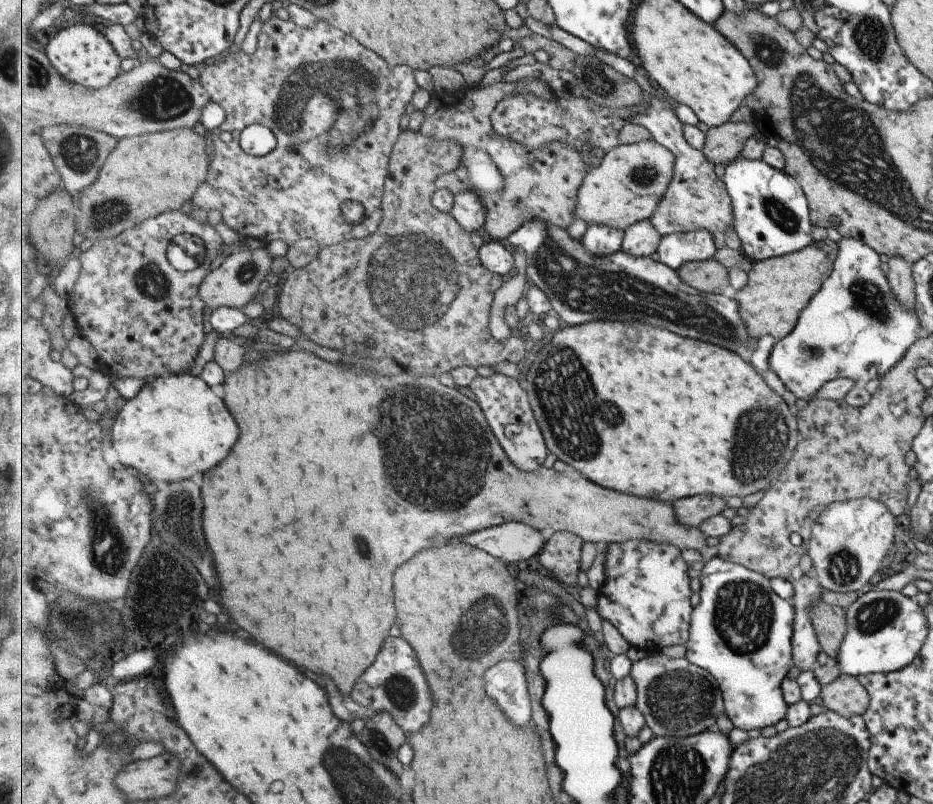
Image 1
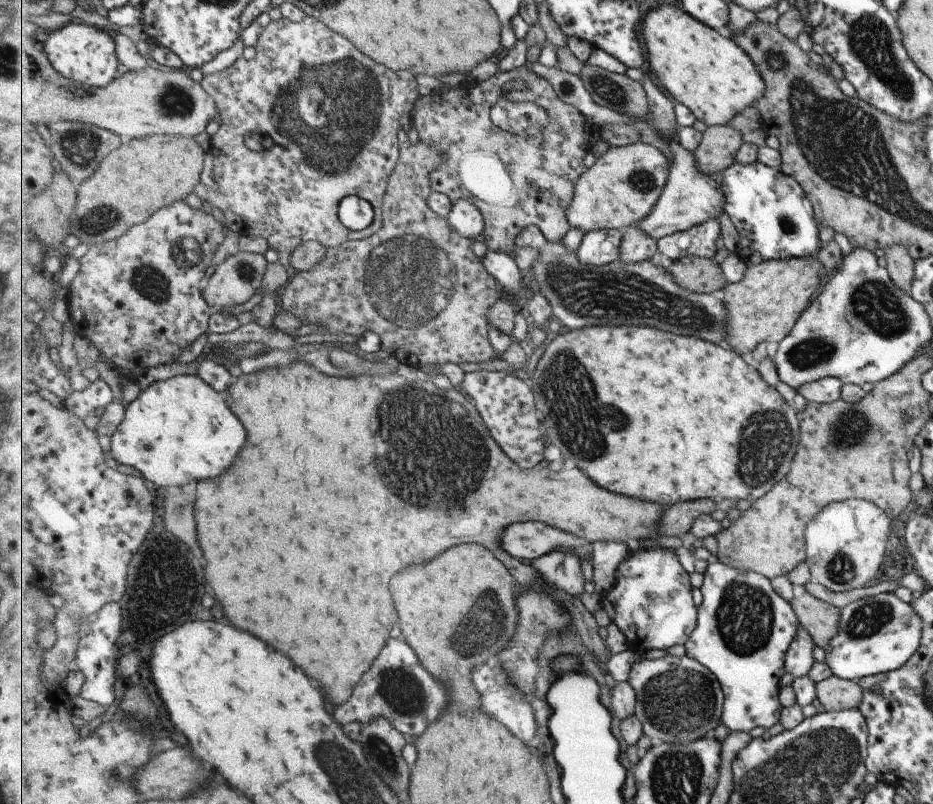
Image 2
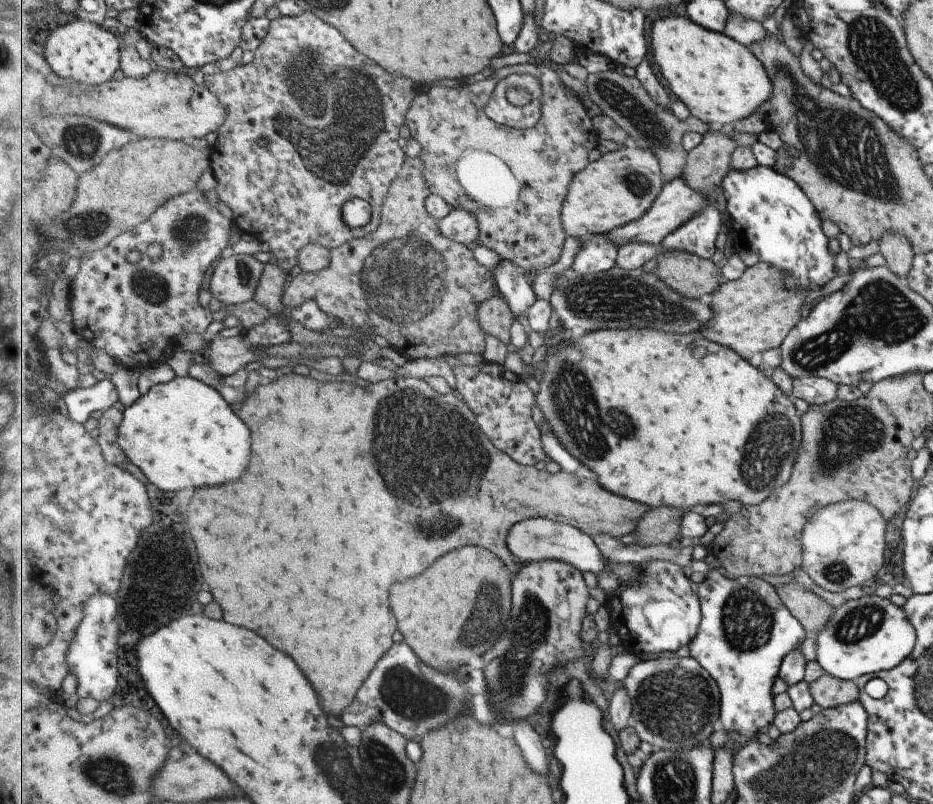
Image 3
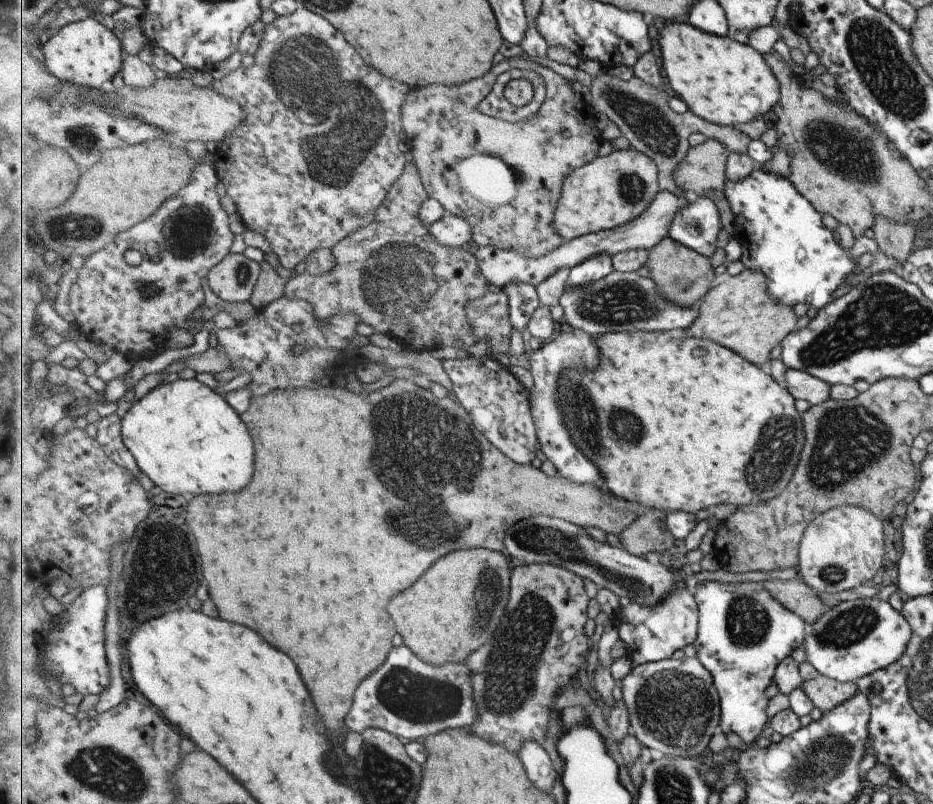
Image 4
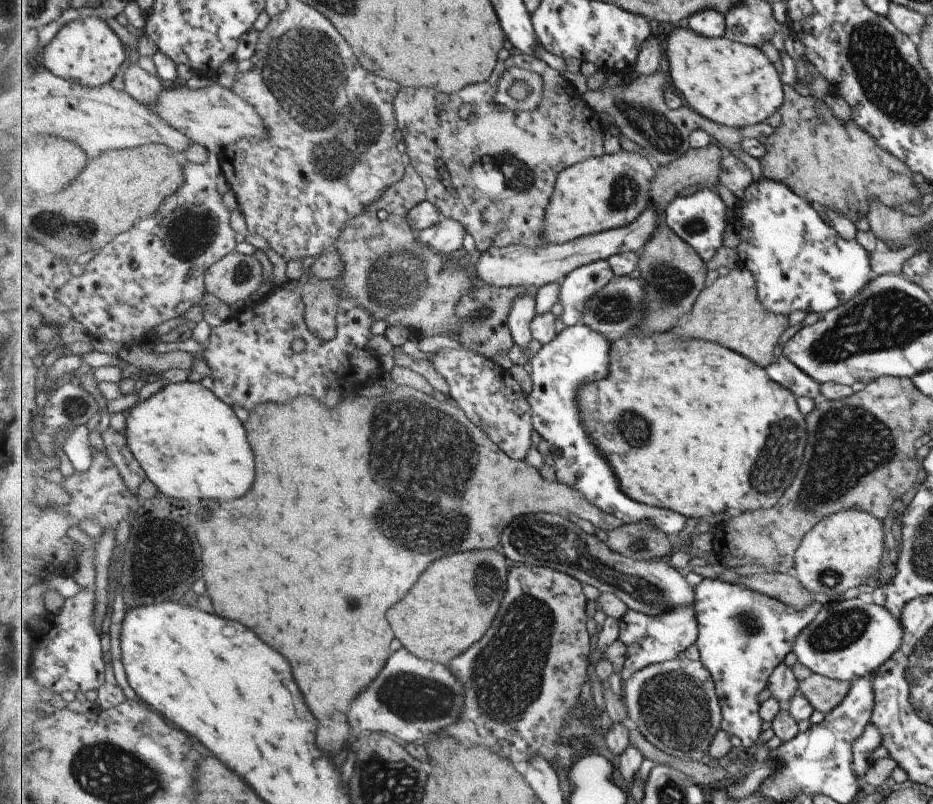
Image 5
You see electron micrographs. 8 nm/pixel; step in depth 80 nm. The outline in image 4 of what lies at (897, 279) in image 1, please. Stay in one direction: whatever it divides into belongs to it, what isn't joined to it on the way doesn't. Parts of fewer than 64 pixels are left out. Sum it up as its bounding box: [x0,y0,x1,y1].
[871,217,916,265]

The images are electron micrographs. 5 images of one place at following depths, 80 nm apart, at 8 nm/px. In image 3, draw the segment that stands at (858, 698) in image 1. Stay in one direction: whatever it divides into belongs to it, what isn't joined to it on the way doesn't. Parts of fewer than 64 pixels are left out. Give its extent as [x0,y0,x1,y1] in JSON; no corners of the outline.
[808,674,859,709]

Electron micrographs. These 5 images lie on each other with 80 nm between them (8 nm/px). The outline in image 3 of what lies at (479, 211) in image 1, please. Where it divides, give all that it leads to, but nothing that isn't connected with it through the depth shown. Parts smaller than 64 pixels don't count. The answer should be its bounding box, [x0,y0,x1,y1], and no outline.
[440,209,480,245]

